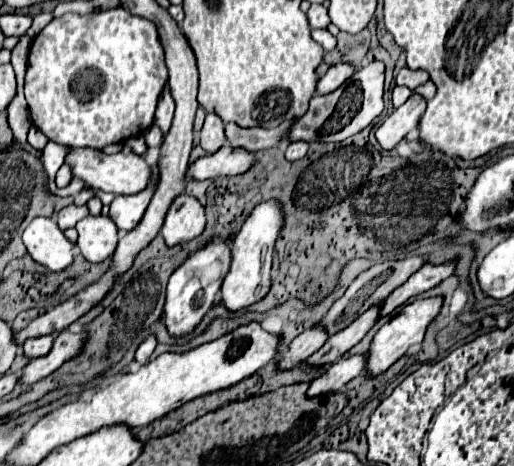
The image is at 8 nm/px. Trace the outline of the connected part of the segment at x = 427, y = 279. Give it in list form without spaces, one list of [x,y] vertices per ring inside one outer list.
[[[458,258],[442,262],[442,264],[424,264],[416,274],[412,274],[402,286],[398,286],[386,300],[384,300],[384,308],[382,308],[382,316],[388,316],[390,312],[394,312],[398,306],[406,304],[410,298],[430,290],[432,286],[440,284],[444,278],[452,276],[454,268],[458,264]]]

